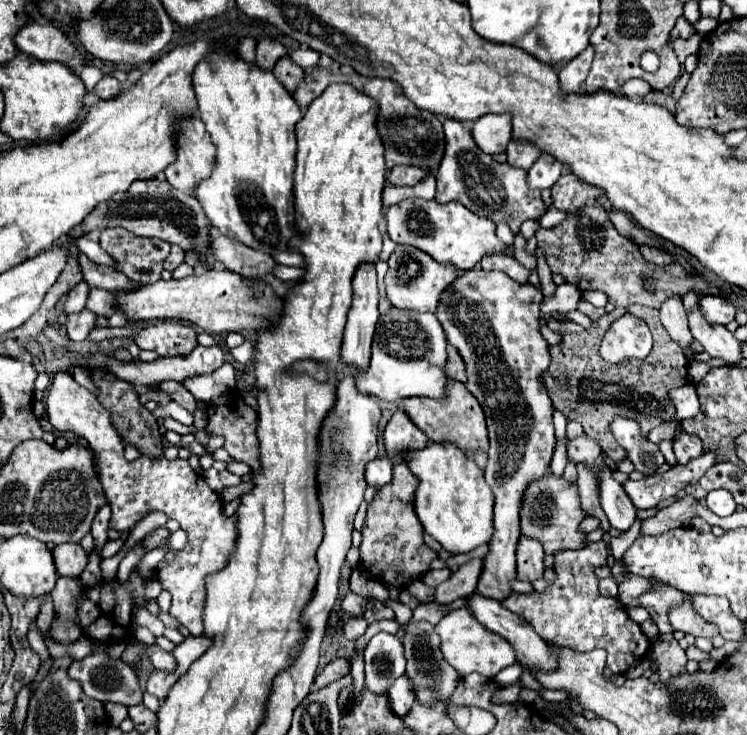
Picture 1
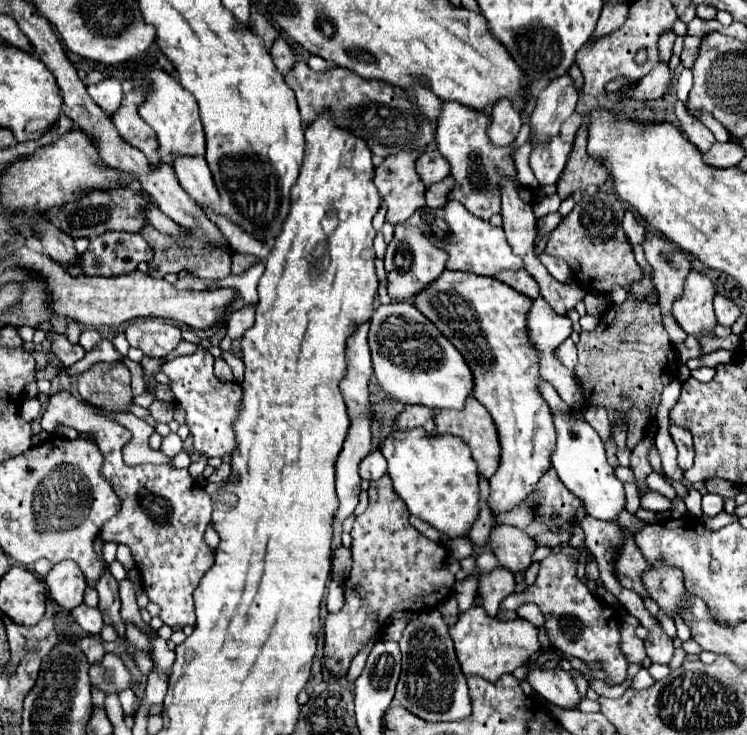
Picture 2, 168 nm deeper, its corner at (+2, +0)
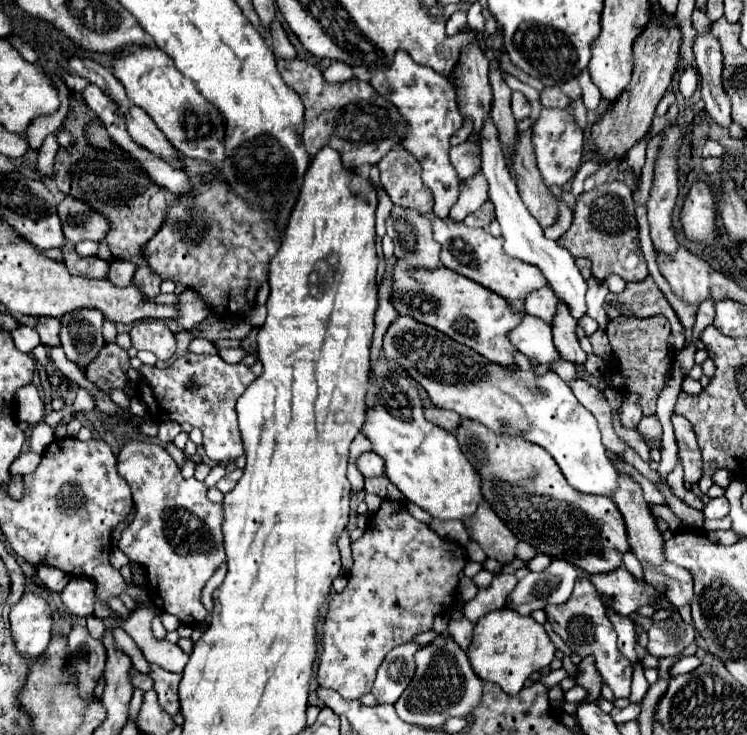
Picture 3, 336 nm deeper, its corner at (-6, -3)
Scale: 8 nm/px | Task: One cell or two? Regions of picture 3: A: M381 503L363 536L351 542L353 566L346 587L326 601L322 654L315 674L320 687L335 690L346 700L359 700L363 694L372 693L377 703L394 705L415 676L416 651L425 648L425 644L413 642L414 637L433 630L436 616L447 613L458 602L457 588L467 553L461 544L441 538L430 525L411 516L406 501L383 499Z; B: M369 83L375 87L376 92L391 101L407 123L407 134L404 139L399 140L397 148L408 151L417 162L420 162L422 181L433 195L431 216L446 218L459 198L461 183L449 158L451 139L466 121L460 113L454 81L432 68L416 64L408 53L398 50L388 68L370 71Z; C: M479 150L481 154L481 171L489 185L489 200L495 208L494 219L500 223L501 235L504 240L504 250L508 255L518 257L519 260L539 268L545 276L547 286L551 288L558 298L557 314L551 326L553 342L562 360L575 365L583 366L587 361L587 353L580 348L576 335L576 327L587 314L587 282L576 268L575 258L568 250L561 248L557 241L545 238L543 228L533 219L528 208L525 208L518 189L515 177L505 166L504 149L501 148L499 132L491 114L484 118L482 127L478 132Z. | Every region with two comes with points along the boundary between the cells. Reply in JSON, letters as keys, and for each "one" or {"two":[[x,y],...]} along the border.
{"A":{"two":[[412,642],[409,641],[396,645],[383,658],[373,679],[371,692]]},"B":"one","C":{"two":[[558,301],[560,300],[566,306],[569,313],[578,323]]}}

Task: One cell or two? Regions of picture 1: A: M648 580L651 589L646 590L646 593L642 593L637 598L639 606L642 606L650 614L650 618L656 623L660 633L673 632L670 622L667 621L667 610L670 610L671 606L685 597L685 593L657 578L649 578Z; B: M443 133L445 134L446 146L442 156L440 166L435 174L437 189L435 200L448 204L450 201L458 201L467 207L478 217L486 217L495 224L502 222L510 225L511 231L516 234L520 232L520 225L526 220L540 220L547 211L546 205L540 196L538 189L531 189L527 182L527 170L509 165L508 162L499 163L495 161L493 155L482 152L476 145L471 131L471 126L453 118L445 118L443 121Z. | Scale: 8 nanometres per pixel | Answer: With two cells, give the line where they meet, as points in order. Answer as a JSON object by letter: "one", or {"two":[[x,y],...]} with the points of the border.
{"A":"one","B":"one"}

